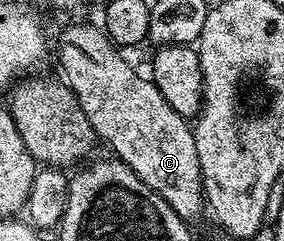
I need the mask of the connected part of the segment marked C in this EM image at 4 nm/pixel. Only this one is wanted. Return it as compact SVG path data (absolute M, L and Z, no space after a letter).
M72 24L61 34L62 79L78 98L78 106L90 118L97 137L116 151L115 159L138 174L185 222L193 222L206 208L193 125L172 109L151 79L140 77L119 56L107 35L96 28Z

